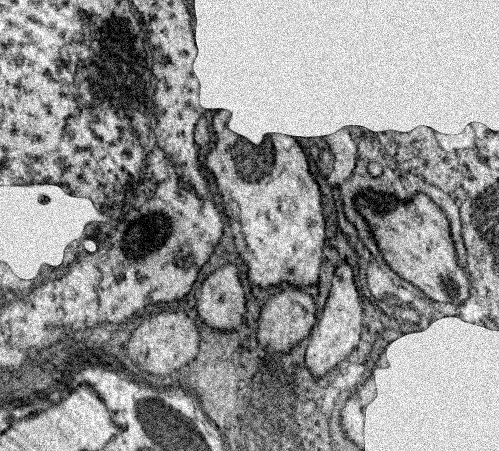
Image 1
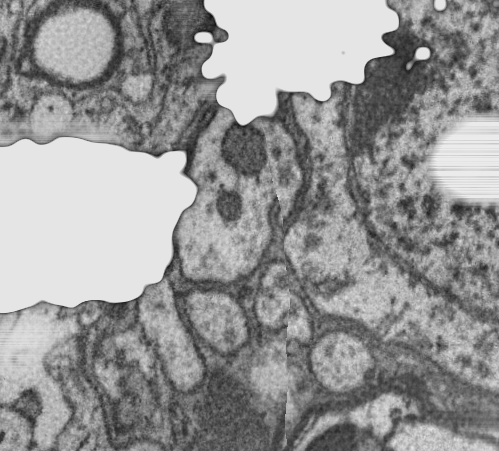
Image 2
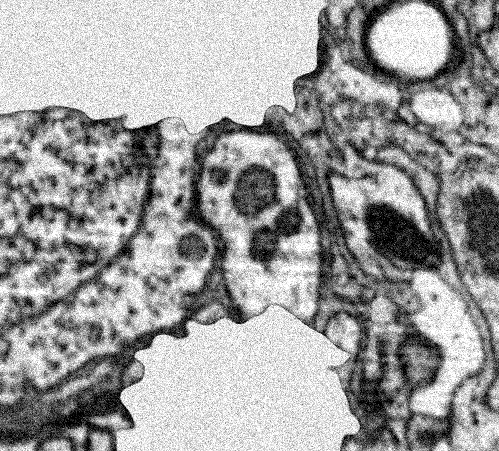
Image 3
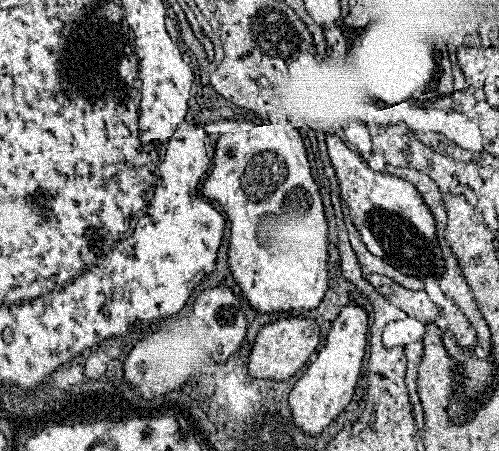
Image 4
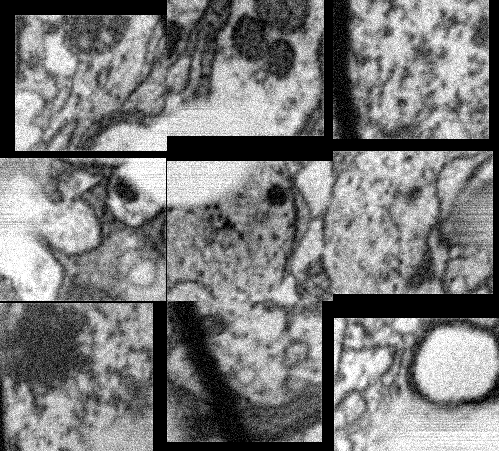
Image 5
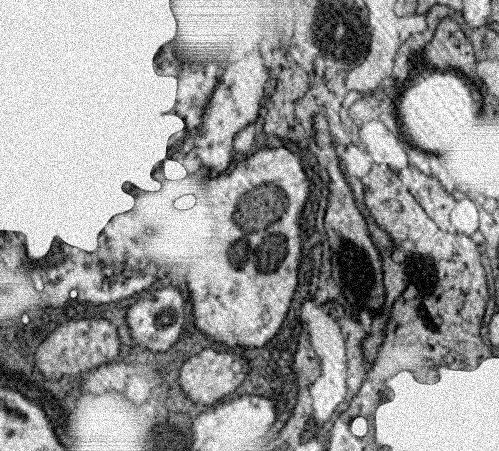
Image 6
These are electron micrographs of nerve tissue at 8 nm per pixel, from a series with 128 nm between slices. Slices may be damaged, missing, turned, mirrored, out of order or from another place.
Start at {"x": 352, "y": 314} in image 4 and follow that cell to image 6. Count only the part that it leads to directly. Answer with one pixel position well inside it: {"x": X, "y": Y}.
{"x": 221, "y": 433}

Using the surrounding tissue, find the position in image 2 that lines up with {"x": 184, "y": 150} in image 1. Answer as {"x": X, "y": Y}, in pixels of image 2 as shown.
{"x": 316, "y": 164}

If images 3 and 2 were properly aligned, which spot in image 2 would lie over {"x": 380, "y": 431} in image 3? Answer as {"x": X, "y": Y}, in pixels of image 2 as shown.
{"x": 120, "y": 398}

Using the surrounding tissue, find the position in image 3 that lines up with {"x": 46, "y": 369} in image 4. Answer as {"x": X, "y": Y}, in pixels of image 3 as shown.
{"x": 34, "y": 391}

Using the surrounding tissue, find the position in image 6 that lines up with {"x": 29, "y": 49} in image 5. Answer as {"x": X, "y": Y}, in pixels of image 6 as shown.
{"x": 398, "y": 83}

